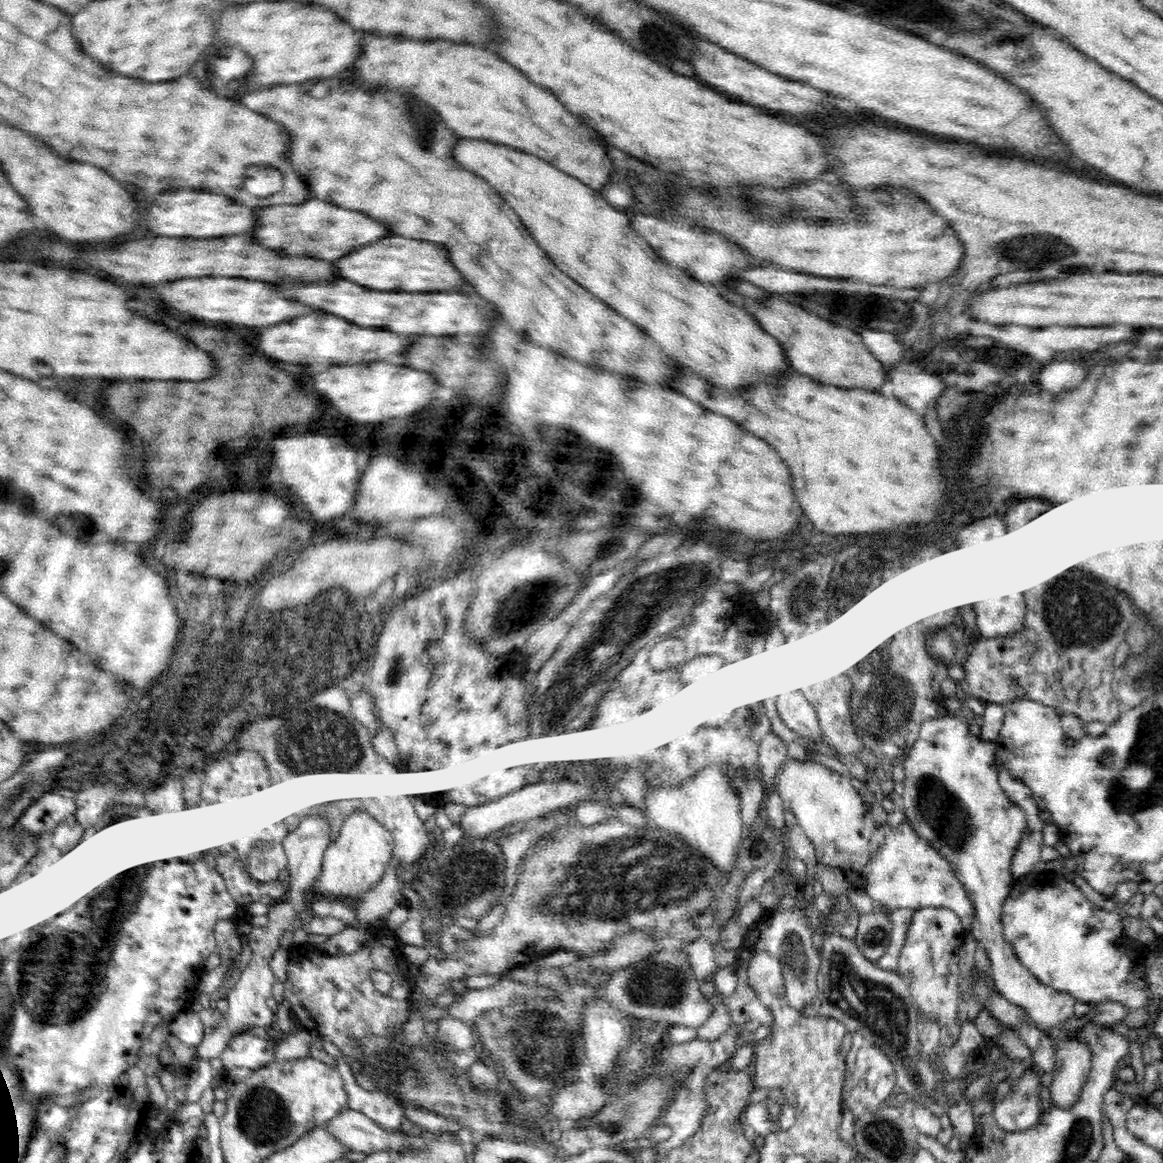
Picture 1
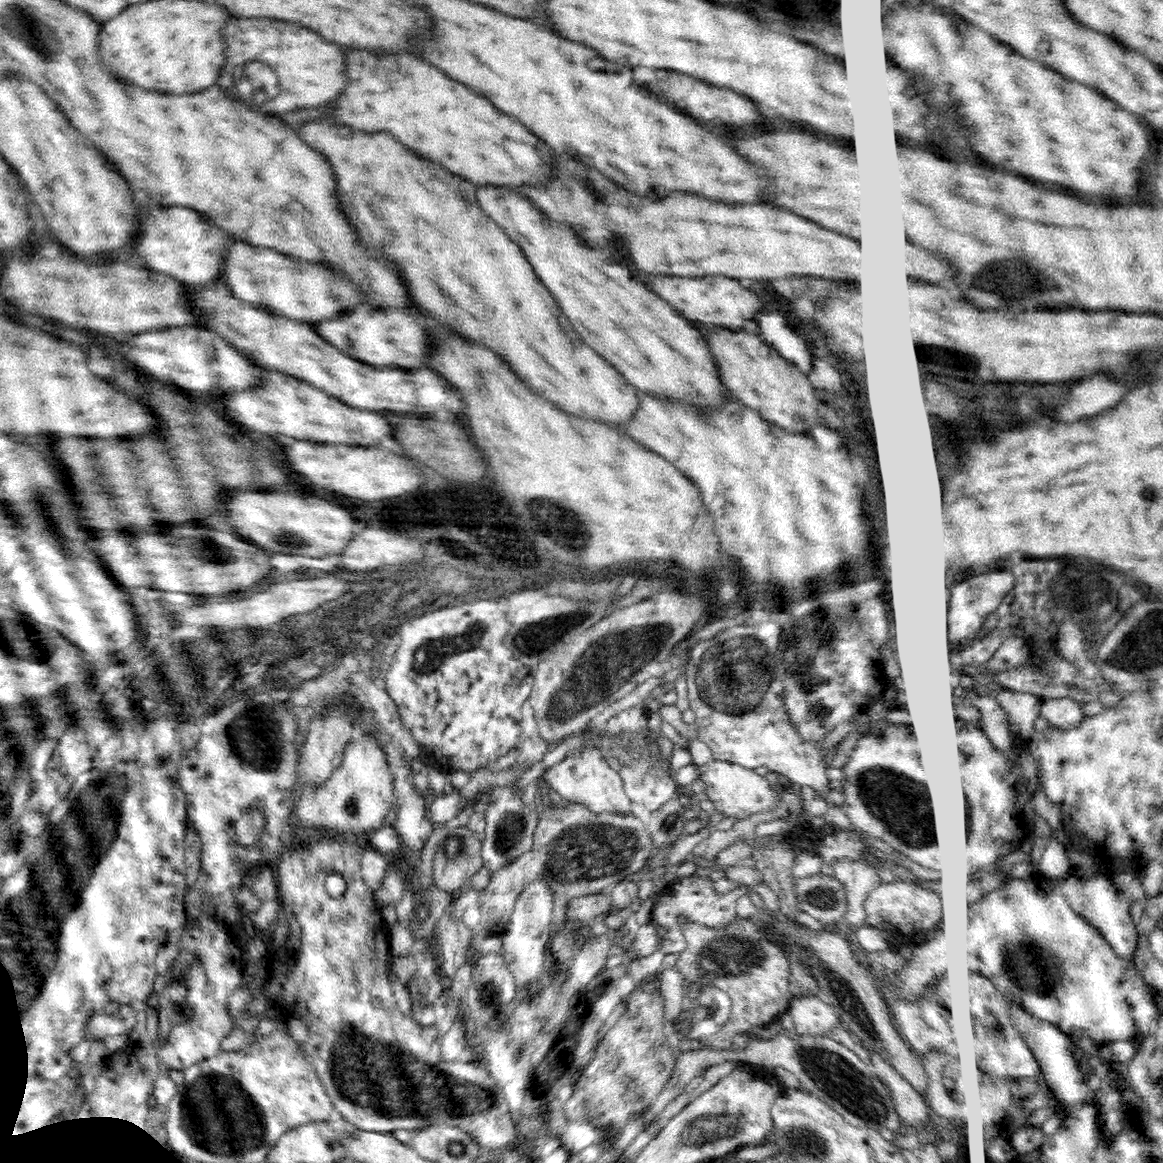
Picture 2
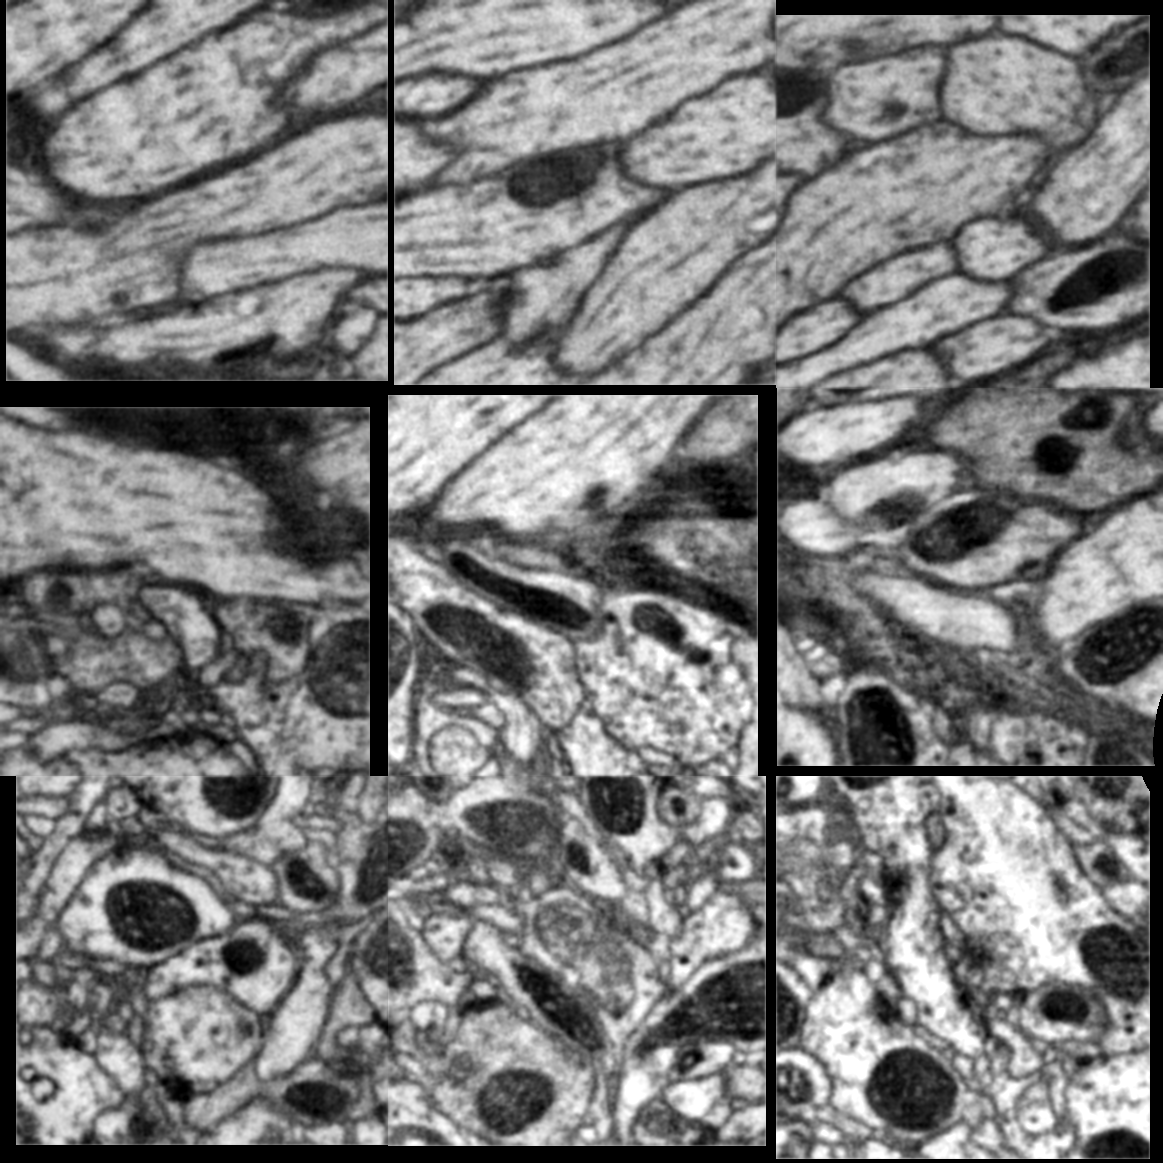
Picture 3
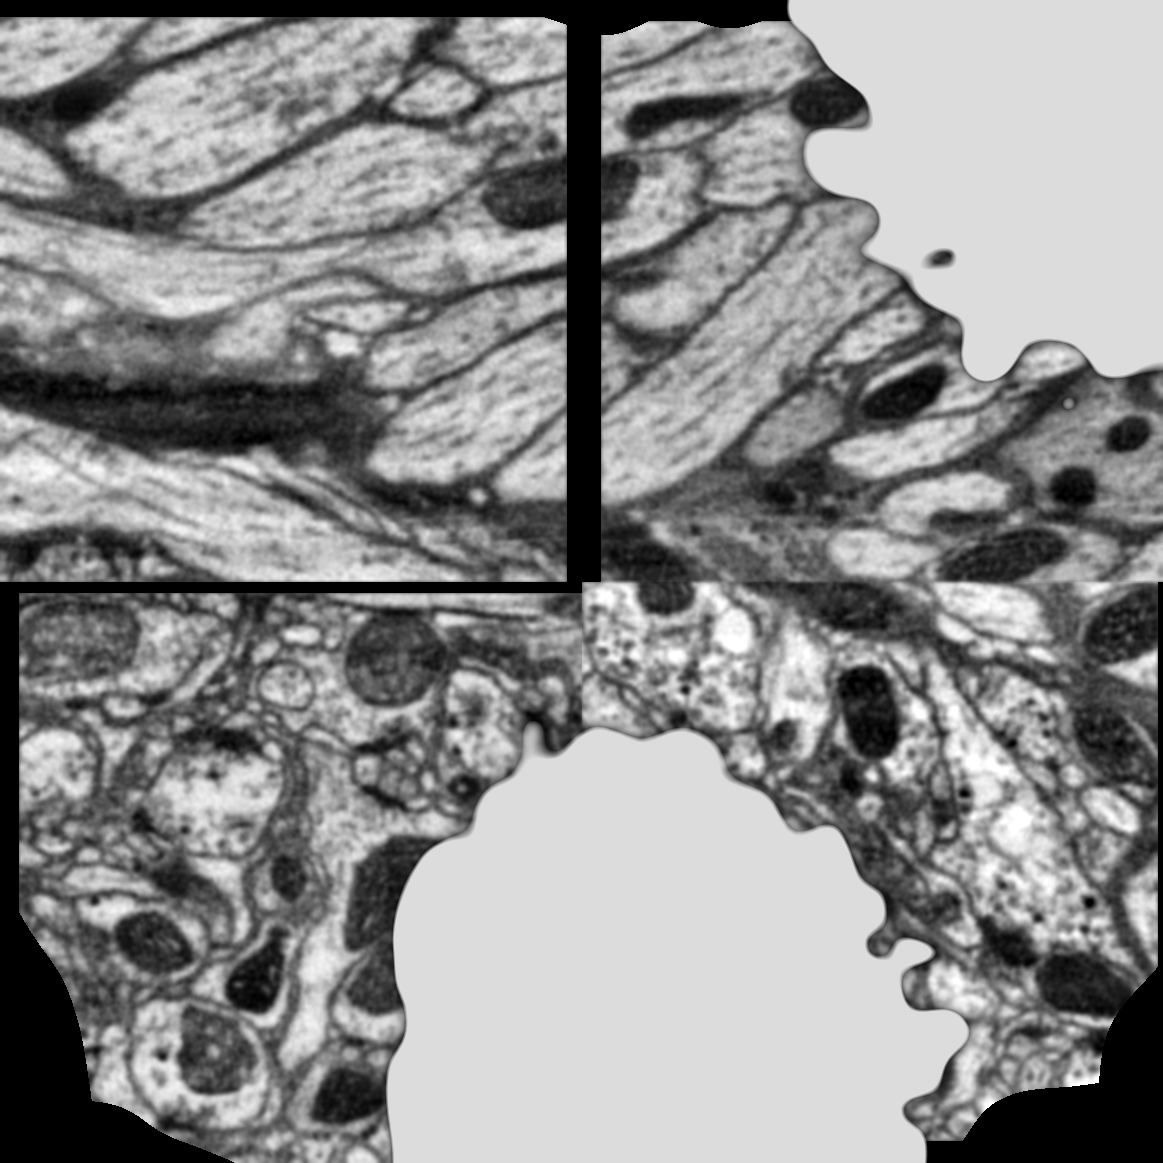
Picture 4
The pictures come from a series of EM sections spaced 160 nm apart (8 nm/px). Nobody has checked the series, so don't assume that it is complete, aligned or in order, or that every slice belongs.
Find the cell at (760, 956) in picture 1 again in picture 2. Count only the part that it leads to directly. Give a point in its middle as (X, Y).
(741, 961)

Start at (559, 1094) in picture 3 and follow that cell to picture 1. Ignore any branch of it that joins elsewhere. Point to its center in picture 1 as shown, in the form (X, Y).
(716, 1155)

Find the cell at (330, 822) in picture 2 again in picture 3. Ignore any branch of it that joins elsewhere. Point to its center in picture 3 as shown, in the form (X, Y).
(796, 756)

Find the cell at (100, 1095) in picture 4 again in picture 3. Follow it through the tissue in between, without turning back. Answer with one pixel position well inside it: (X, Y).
(115, 1054)

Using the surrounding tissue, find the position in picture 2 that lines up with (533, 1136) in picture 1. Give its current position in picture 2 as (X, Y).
(481, 1118)

